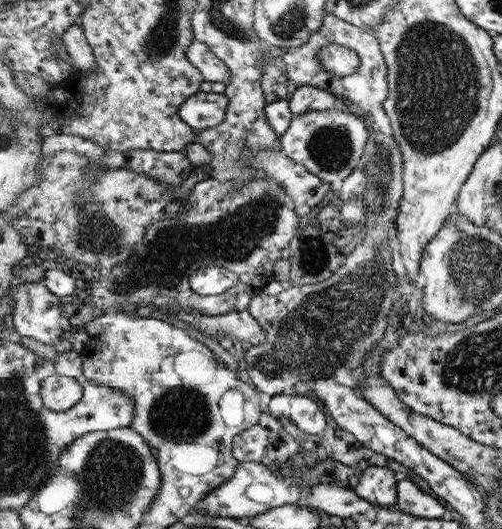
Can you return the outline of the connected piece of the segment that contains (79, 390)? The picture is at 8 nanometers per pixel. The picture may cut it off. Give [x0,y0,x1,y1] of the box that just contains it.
[43,375,86,412]

